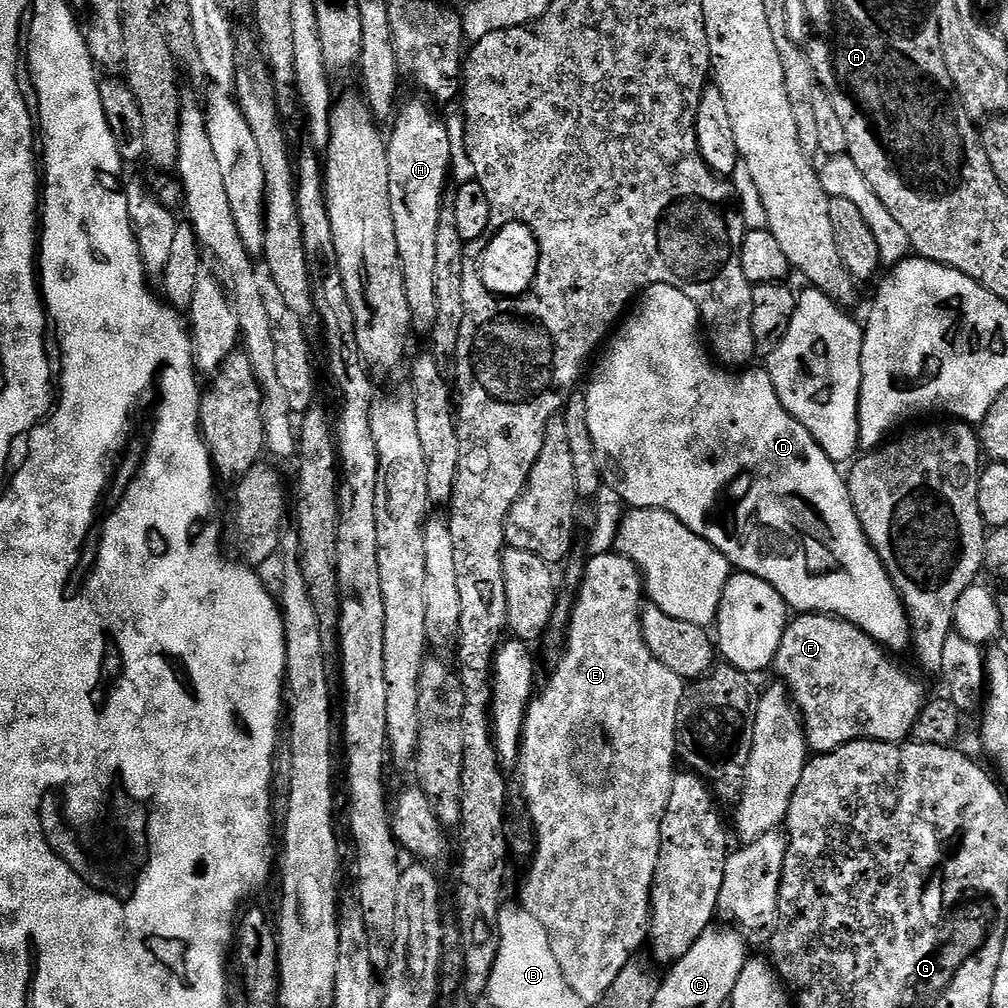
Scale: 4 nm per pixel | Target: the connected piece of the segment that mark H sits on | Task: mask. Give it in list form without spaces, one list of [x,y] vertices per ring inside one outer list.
[[[423,99],[412,100],[408,105],[399,109],[398,115],[395,117],[394,125],[396,129],[393,130],[392,136],[387,137],[388,142],[388,161],[390,162],[390,210],[394,214],[394,238],[398,238],[398,258],[400,259],[400,265],[402,266],[402,274],[404,275],[404,285],[406,286],[406,302],[410,304],[410,314],[412,315],[412,327],[418,333],[428,334],[434,326],[434,320],[437,315],[437,291],[435,290],[435,260],[436,255],[436,243],[437,243],[437,229],[439,212],[444,206],[444,199],[446,197],[446,191],[444,187],[448,184],[448,167],[452,164],[452,136],[448,133],[448,128],[423,104]]]

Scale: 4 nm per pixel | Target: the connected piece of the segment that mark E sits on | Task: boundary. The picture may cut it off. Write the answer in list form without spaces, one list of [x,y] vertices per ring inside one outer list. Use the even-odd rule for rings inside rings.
[[[615,551],[593,555],[585,563],[584,579],[580,581],[575,596],[576,605],[572,608],[572,621],[568,624],[568,649],[557,662],[552,677],[544,684],[544,689],[541,692],[539,689],[533,695],[528,712],[524,715],[518,769],[520,768],[520,788],[524,791],[524,804],[528,807],[528,816],[532,819],[533,826],[536,827],[536,836],[534,835],[534,855],[531,857],[532,869],[528,872],[528,881],[520,888],[518,900],[524,911],[534,914],[534,918],[538,918],[542,926],[546,926],[554,958],[558,958],[558,966],[562,966],[562,974],[574,994],[578,994],[578,998],[582,998],[582,1002],[589,1006],[596,1006],[604,999],[610,986],[614,986],[614,978],[618,978],[622,966],[626,966],[626,962],[630,962],[648,940],[648,926],[652,919],[652,887],[660,857],[662,818],[666,814],[666,802],[670,802],[672,778],[678,764],[676,719],[686,684],[678,674],[674,674],[674,670],[670,670],[670,666],[654,658],[650,646],[644,641],[640,625],[642,605],[646,600],[644,578],[630,558]]]

